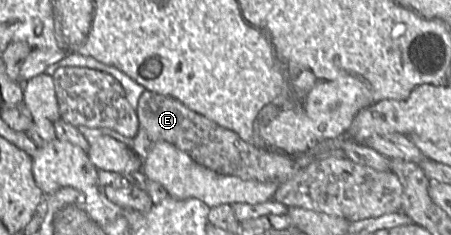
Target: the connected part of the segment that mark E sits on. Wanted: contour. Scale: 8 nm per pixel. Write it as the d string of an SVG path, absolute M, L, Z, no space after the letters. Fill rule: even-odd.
M145 90L135 111L139 129L133 137L131 149L143 163L155 142L167 141L189 154L198 164L216 173L237 176L243 180L276 181L282 184L301 169L293 159L244 141L236 132L191 110L172 96Z

